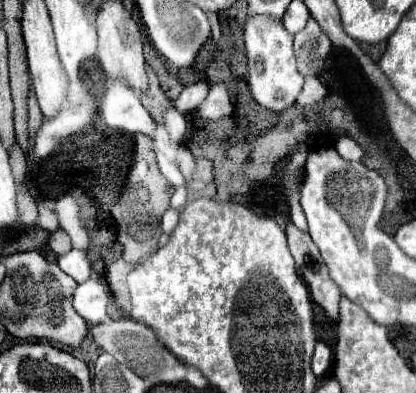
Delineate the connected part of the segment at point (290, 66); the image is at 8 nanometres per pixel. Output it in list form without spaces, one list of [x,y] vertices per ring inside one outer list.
[[[254,16],[244,28],[246,56],[248,56],[248,86],[254,100],[274,112],[292,106],[302,90],[304,76],[296,68],[296,58],[292,52],[292,34],[288,34],[282,22],[274,22],[264,16]]]

